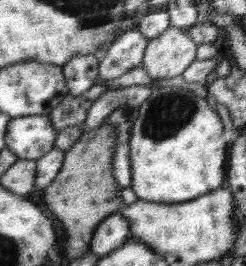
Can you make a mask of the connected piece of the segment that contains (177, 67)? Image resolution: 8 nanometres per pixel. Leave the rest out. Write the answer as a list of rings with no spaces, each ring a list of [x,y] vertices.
[[[170,25],[158,38],[149,40],[142,65],[147,70],[148,75],[154,80],[180,76],[180,74],[184,73],[197,60],[197,45],[192,36],[188,34],[188,31]]]

